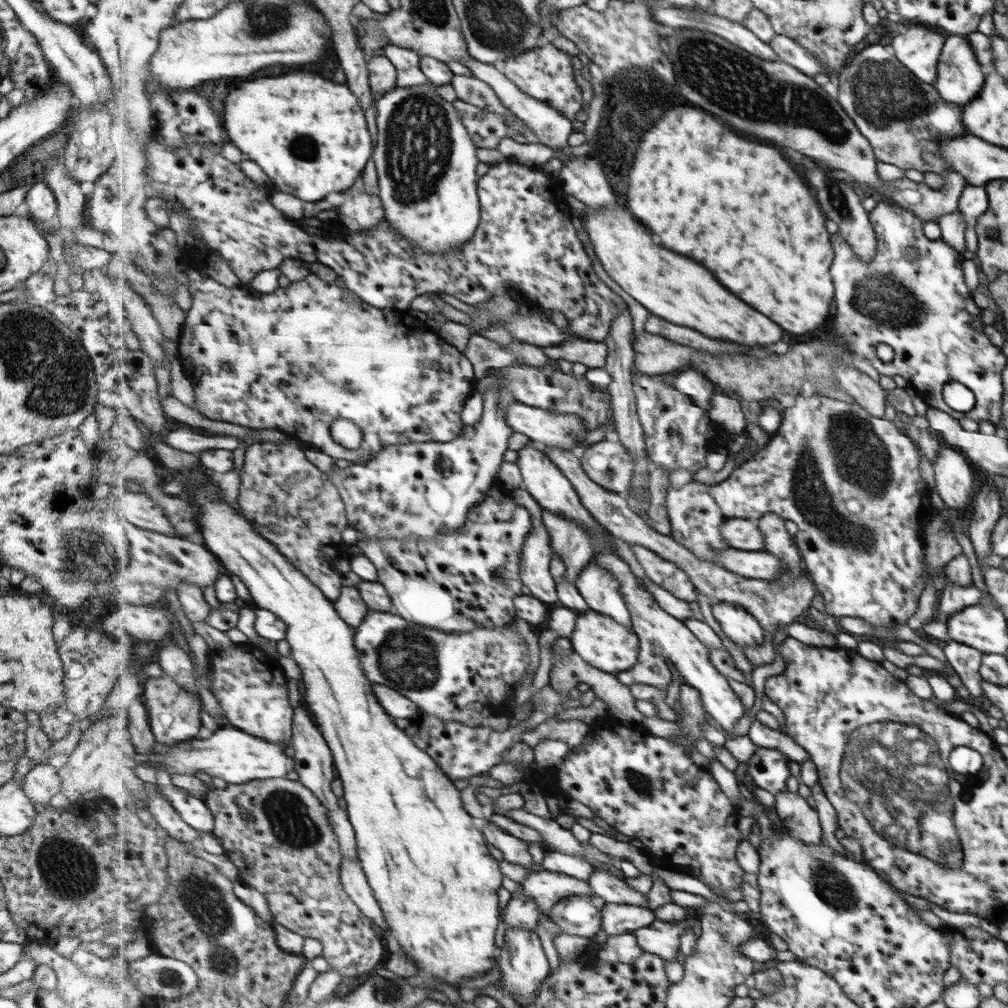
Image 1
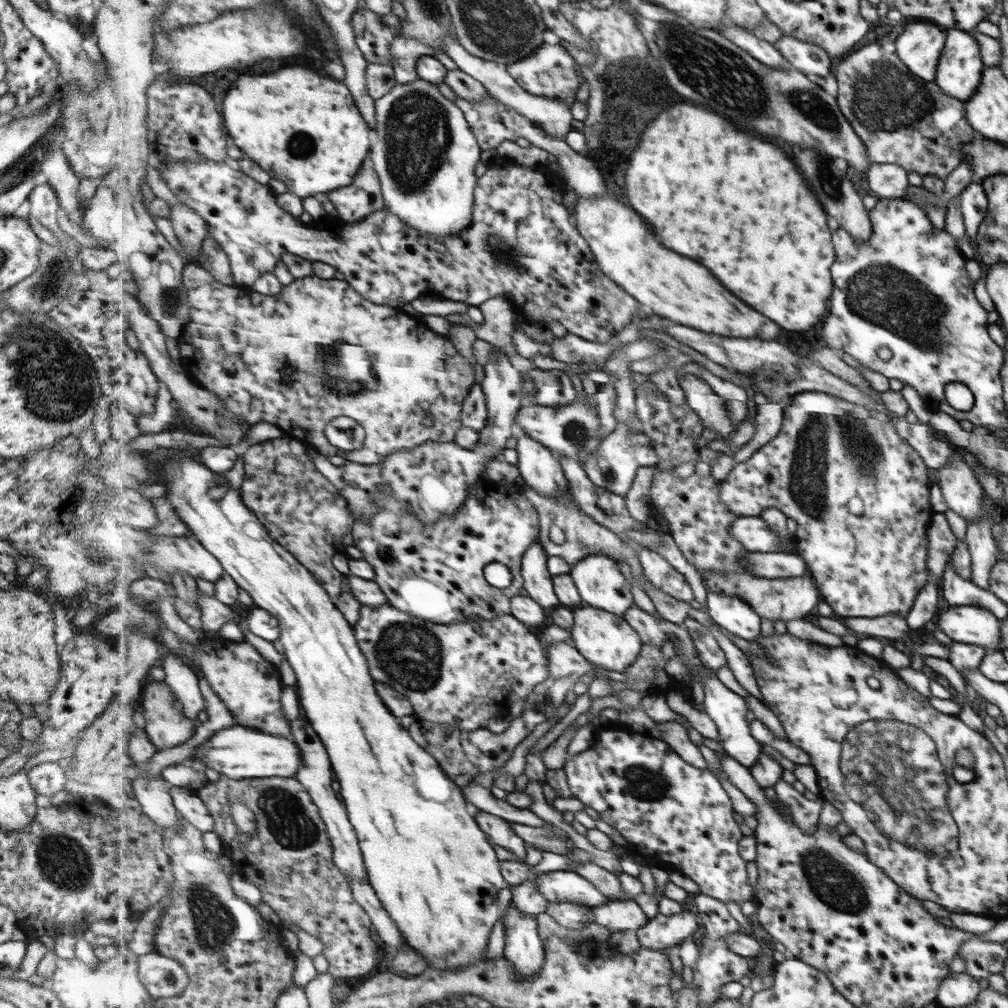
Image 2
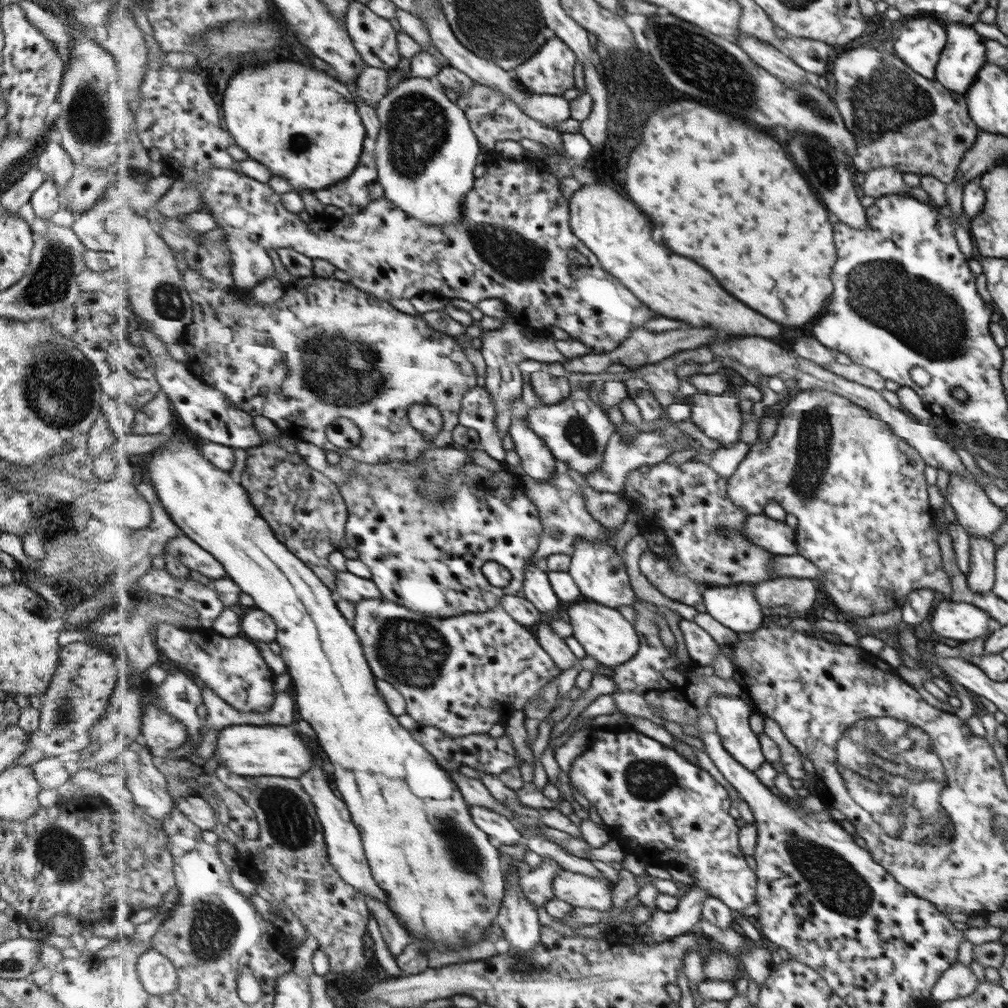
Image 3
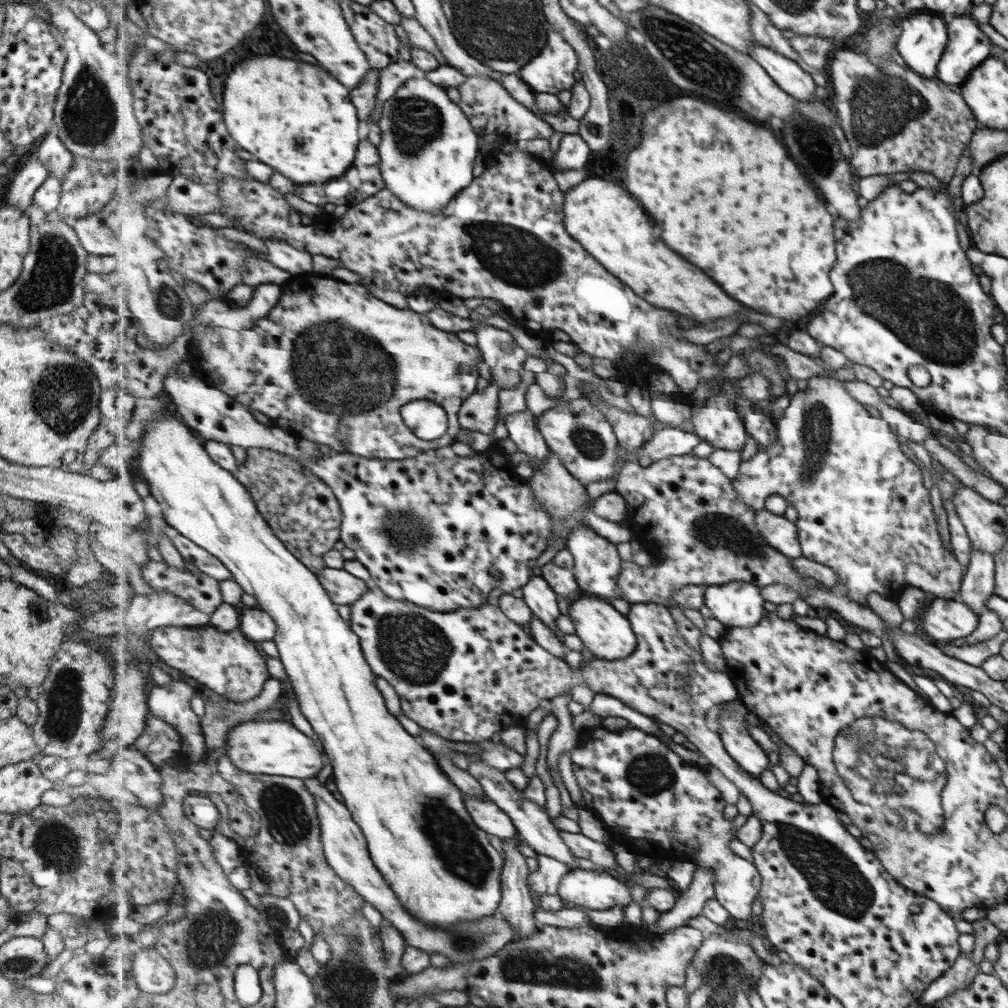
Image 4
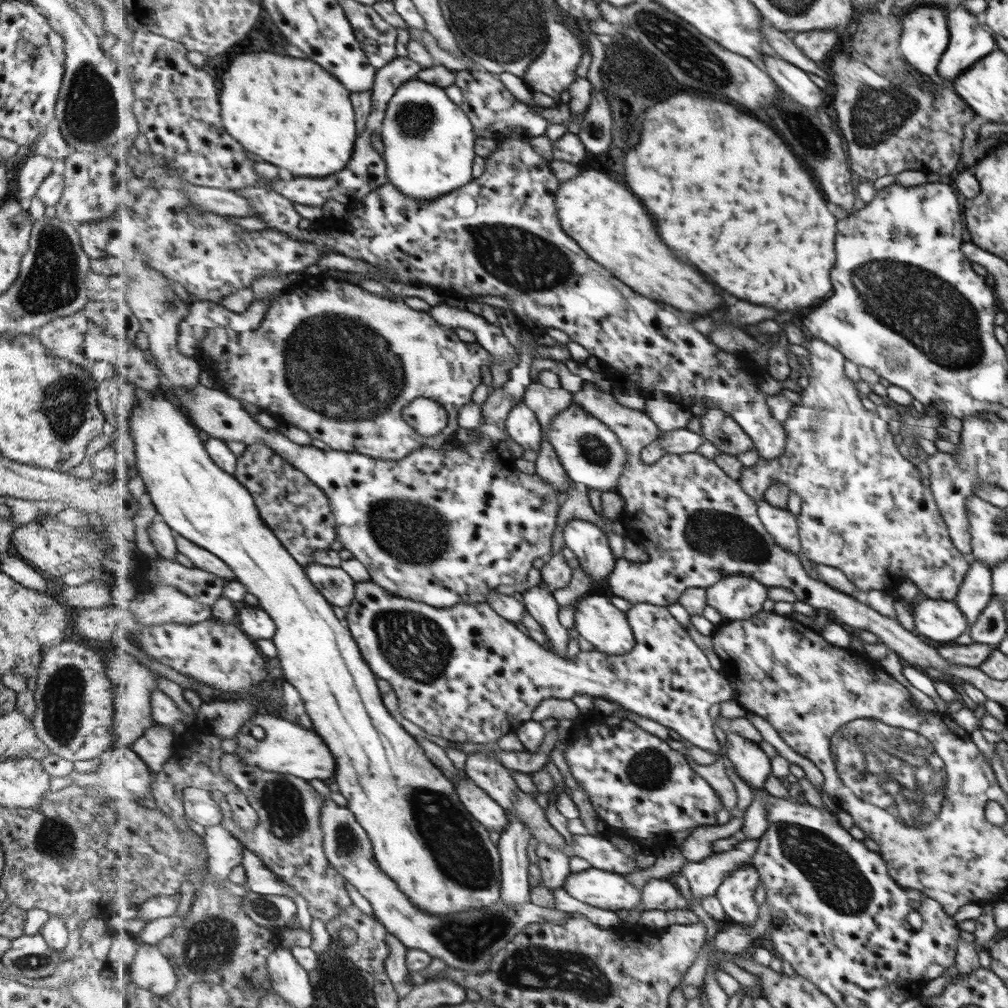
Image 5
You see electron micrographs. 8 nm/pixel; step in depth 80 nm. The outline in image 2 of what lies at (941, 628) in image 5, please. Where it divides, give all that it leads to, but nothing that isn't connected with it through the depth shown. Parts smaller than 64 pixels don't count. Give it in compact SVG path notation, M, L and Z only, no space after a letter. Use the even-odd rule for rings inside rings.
M949 606L945 611L937 611L937 625L947 638L956 644L976 644L987 651L997 651L1000 641L1000 620L988 610L978 606Z

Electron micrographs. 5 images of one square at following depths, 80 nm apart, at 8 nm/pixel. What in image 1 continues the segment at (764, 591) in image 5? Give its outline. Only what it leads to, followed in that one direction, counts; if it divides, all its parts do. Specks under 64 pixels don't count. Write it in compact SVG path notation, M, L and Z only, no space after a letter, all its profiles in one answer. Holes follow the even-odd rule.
M718 602L711 610L722 632L742 649L746 646L757 648L765 642L765 631L761 623L742 606Z

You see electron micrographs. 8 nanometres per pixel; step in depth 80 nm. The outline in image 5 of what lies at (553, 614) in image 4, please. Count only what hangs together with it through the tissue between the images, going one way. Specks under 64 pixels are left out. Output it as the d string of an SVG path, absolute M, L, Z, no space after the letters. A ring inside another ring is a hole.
M541 580L523 593L522 600L526 610L531 613L550 636L551 644L547 646L555 654L566 657L570 645L568 628L560 621L561 609L548 584Z

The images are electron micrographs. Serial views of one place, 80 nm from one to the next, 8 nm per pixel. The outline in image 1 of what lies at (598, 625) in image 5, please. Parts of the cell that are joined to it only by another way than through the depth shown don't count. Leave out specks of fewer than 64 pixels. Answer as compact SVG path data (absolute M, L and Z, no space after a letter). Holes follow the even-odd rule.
M591 608L587 612L579 613L576 623L577 626L570 639L574 652L587 662L614 675L631 670L637 664L639 638L634 630L629 630L610 616L605 616Z

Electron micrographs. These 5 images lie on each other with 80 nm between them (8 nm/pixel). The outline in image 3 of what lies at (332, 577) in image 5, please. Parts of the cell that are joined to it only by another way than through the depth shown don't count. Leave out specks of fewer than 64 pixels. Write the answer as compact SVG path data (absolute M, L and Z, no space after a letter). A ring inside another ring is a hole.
M348 570L338 571L337 588L333 592L336 599L346 598L354 603L368 598L382 598L381 589L373 579L361 578Z

